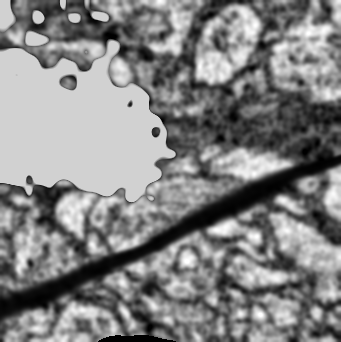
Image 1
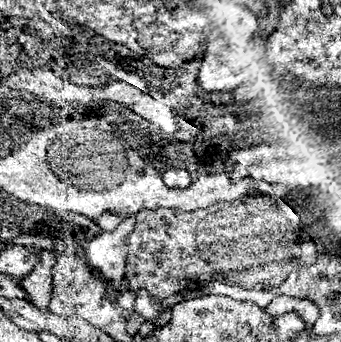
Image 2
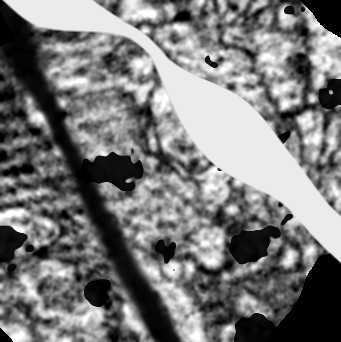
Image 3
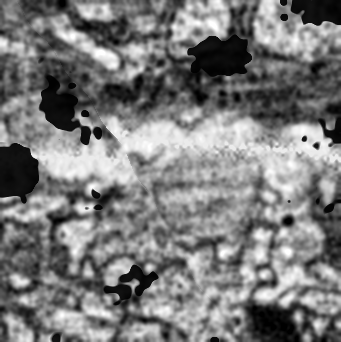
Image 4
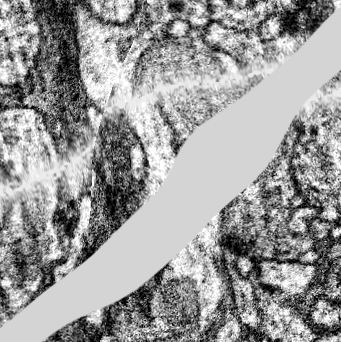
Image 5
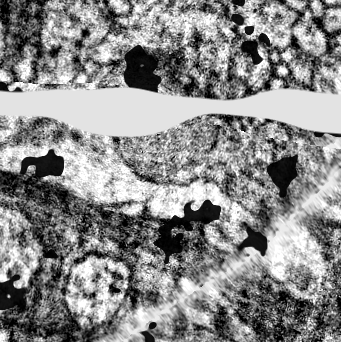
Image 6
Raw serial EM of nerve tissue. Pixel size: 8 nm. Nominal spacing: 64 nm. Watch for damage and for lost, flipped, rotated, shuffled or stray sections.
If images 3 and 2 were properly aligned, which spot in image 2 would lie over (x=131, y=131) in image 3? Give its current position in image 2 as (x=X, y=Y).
(x=243, y=275)

